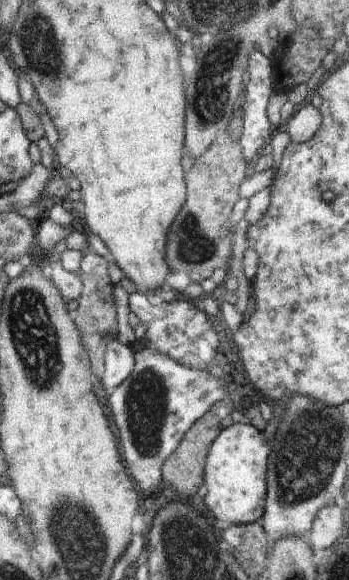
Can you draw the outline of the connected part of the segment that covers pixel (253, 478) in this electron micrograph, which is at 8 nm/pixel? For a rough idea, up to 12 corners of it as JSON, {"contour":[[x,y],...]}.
{"contour":[[250,423],[220,431],[204,503],[219,521],[264,514],[269,452]]}

